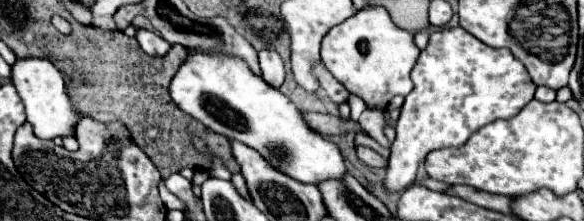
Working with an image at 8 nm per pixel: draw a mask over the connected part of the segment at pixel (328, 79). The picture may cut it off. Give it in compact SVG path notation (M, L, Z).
M319 60L319 62L313 64L313 74L317 76L321 88L329 94L329 98L331 98L335 104L339 104L339 102L347 102L349 92L343 88L343 84L339 84L339 82L331 76L331 72L329 72L327 66L323 64L323 60Z

